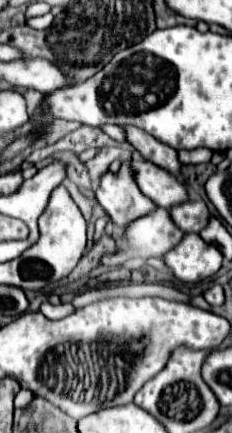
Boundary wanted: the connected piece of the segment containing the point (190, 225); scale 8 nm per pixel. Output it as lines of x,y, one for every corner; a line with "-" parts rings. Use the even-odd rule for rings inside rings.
202,199
174,205
168,211
174,225
184,233
200,233
206,227
206,221
210,217
210,211

